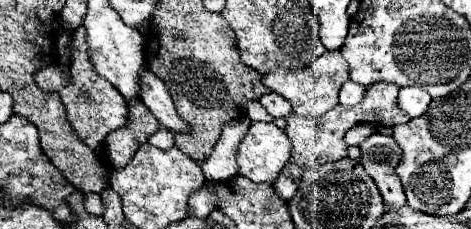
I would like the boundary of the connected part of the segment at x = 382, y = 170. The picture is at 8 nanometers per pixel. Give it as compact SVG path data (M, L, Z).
M371 134L367 140L359 144L359 148L359 162L365 168L365 172L375 180L383 196L385 210L399 210L401 206L405 206L403 186L395 172L401 160L401 148L397 146L397 142L391 136Z

